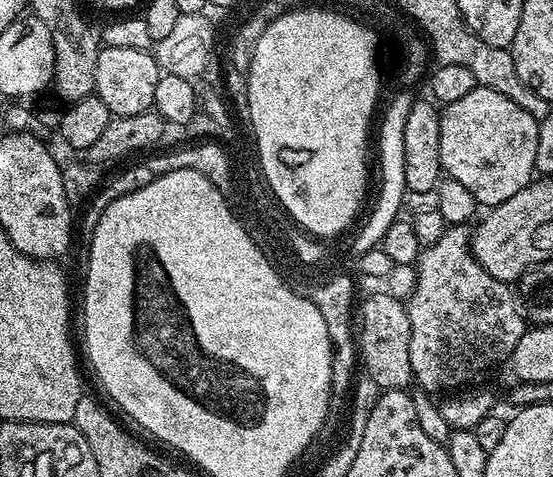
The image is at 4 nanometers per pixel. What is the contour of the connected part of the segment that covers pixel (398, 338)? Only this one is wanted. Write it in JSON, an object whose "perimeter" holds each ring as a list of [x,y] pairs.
{"perimeter":[[[375,293],[358,302],[353,317],[354,338],[358,346],[361,369],[376,385],[376,390],[407,389],[412,384],[415,372],[409,363],[409,317],[407,306],[391,293]]]}

